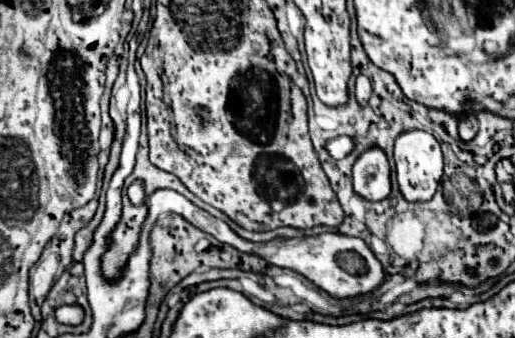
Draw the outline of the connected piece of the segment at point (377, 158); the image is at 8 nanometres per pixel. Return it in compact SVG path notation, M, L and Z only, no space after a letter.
M377 147L365 151L353 165L355 193L369 201L381 201L391 193L391 167L385 153Z

